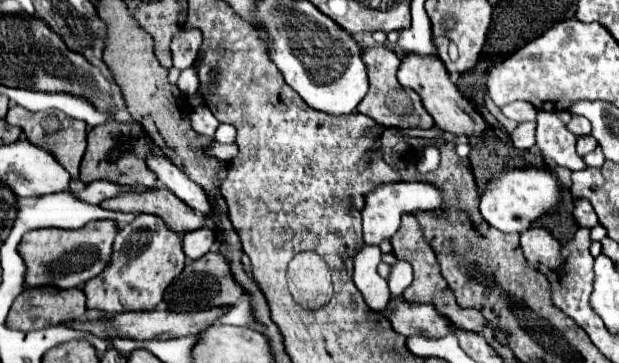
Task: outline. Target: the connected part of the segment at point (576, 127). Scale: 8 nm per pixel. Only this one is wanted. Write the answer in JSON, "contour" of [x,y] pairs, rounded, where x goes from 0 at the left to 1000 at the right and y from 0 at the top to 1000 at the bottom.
{"contour":[[[924,314],[924,331],[914,342],[914,353],[927,369],[927,375],[947,375],[947,369],[953,369],[953,331],[947,331],[947,325],[940,325],[940,320],[927,320]]]}

